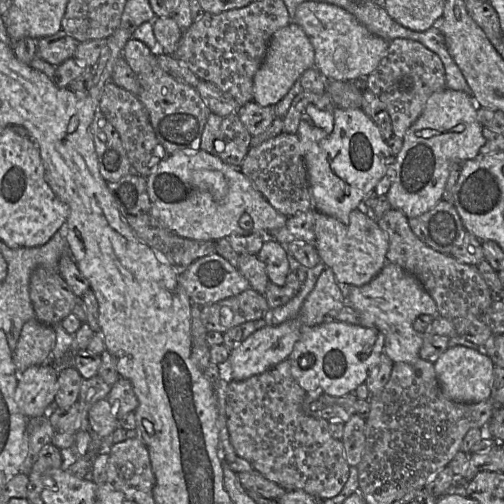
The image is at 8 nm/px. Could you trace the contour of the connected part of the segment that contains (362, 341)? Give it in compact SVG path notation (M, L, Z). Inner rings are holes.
M326 320L313 327L303 327L299 340L287 358L291 374L307 393L323 392L334 397L344 396L365 383L369 374L379 365L384 341L383 333L360 324ZM302 356L311 356L310 366L300 366Z

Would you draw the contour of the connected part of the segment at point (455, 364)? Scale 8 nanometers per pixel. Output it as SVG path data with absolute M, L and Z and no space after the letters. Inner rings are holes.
M465 346L448 348L434 363L435 374L444 395L460 403L478 403L490 398L494 366L488 356Z

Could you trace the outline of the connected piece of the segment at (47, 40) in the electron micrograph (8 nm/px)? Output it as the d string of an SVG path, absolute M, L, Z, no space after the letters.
M60 30L58 33L37 40L36 56L53 66L73 58L79 42Z

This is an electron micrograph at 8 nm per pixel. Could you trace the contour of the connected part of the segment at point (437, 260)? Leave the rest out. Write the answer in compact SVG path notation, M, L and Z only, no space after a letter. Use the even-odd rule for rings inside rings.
M394 208L377 219L379 227L386 234L389 249L386 262L399 265L414 275L436 303L438 313L446 319L480 315L491 305L494 293L491 291L476 266L461 263L450 255L440 253L423 241L412 231L408 218Z

